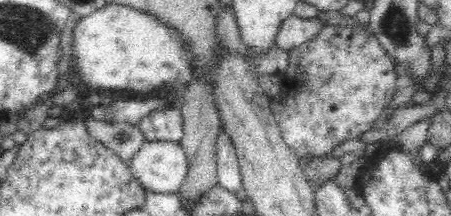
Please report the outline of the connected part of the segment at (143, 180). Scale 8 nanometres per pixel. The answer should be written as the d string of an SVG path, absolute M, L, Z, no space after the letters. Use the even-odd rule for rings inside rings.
M146 141L131 158L129 171L147 191L177 193L187 178L187 155L178 142Z

